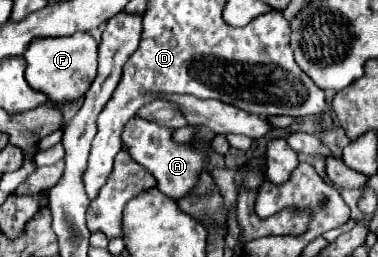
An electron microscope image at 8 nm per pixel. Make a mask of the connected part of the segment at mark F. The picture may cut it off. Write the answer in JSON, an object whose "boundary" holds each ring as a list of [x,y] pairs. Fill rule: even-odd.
{"boundary":[[[76,33],[72,37],[48,37],[36,39],[30,43],[28,51],[24,53],[28,63],[26,67],[26,81],[36,89],[52,97],[54,101],[72,101],[82,97],[90,83],[96,77],[98,69],[98,43],[88,33]]]}

